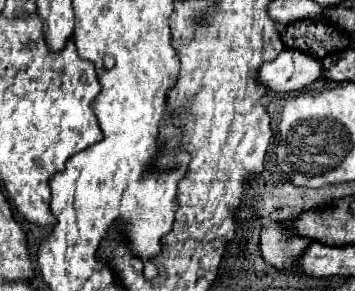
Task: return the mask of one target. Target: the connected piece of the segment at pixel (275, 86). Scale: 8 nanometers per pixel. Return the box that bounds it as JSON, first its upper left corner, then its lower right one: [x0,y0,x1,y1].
[258,49,320,93]

